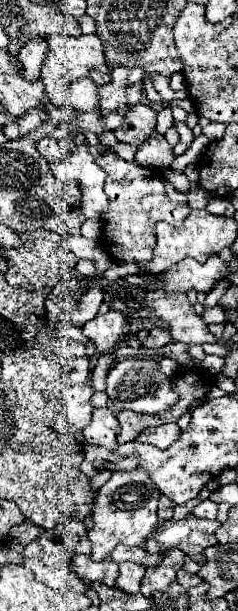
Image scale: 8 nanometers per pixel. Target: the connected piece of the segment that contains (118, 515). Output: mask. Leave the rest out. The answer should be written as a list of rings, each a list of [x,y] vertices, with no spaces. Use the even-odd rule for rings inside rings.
[[[135,467],[131,471],[113,471],[111,479],[99,489],[95,503],[93,503],[93,521],[95,525],[87,531],[89,539],[93,543],[91,557],[95,561],[103,561],[111,555],[115,545],[143,545],[147,537],[157,529],[159,517],[157,517],[157,501],[161,493],[157,485],[153,483],[151,475],[143,467]]]

